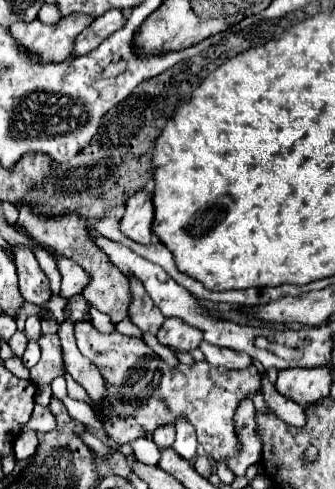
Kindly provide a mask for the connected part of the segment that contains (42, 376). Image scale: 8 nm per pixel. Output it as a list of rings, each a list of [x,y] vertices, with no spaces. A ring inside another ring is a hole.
[[[56,334],[43,335],[39,338],[41,358],[31,368],[31,382],[51,384],[55,376],[63,376],[64,362],[59,338]]]

